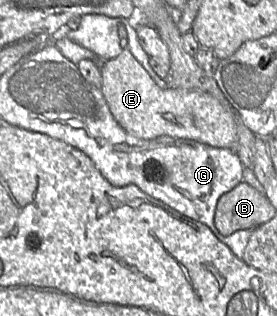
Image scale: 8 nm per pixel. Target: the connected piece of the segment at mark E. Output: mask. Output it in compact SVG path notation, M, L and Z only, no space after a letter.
M128 51L100 63L104 99L117 123L130 135L140 139L170 136L235 149L237 116L232 107L225 107L205 92L160 88Z

